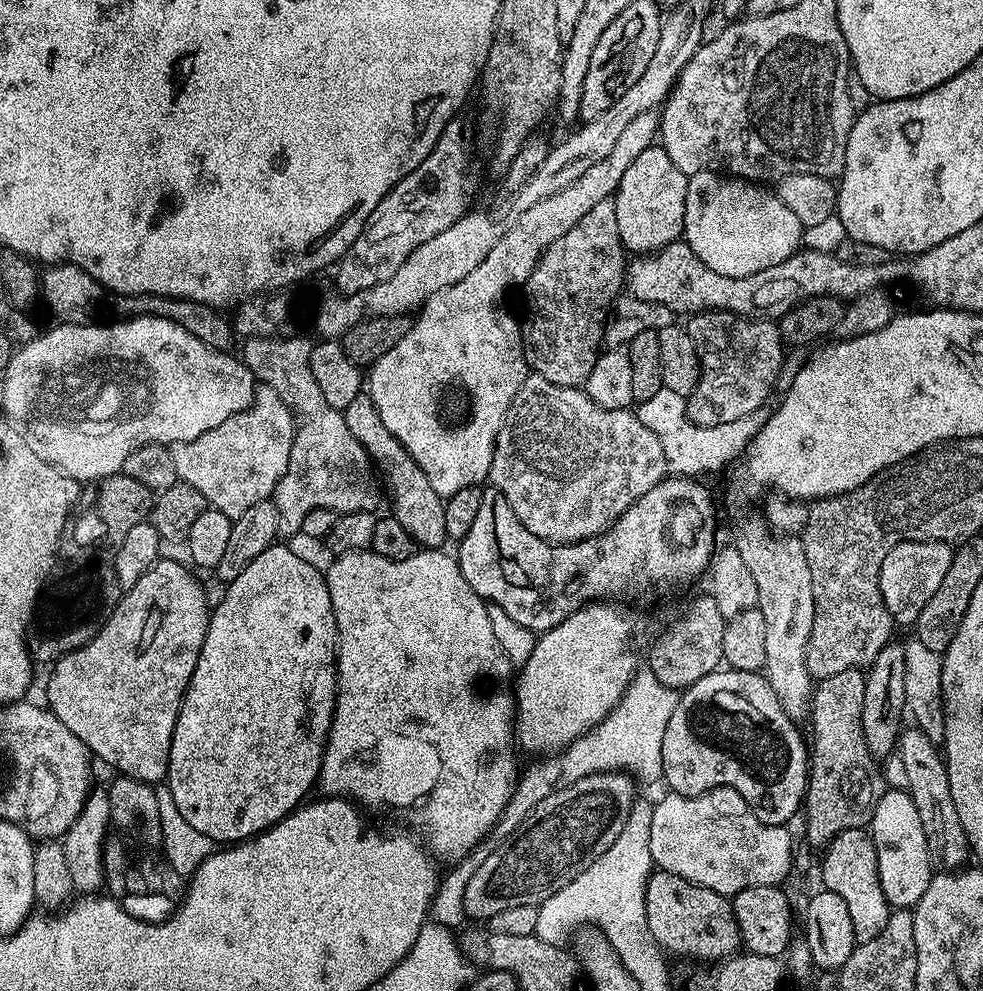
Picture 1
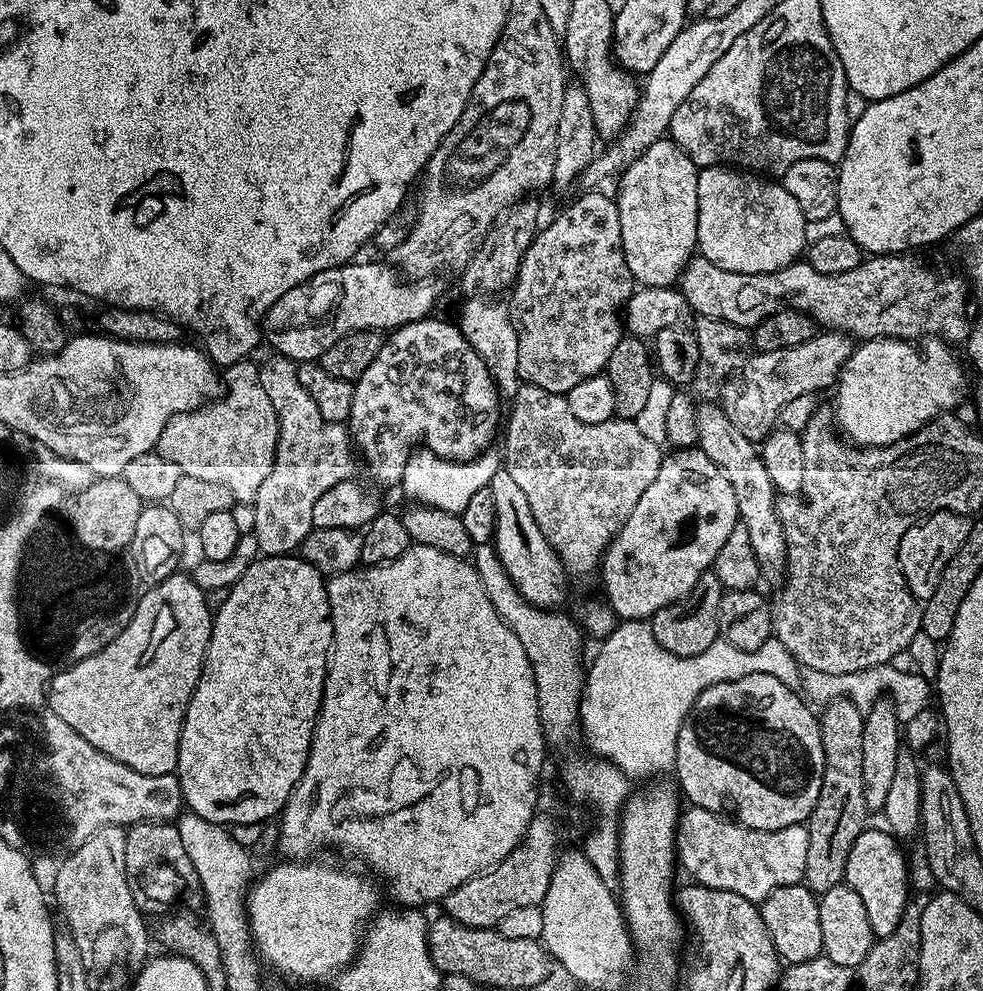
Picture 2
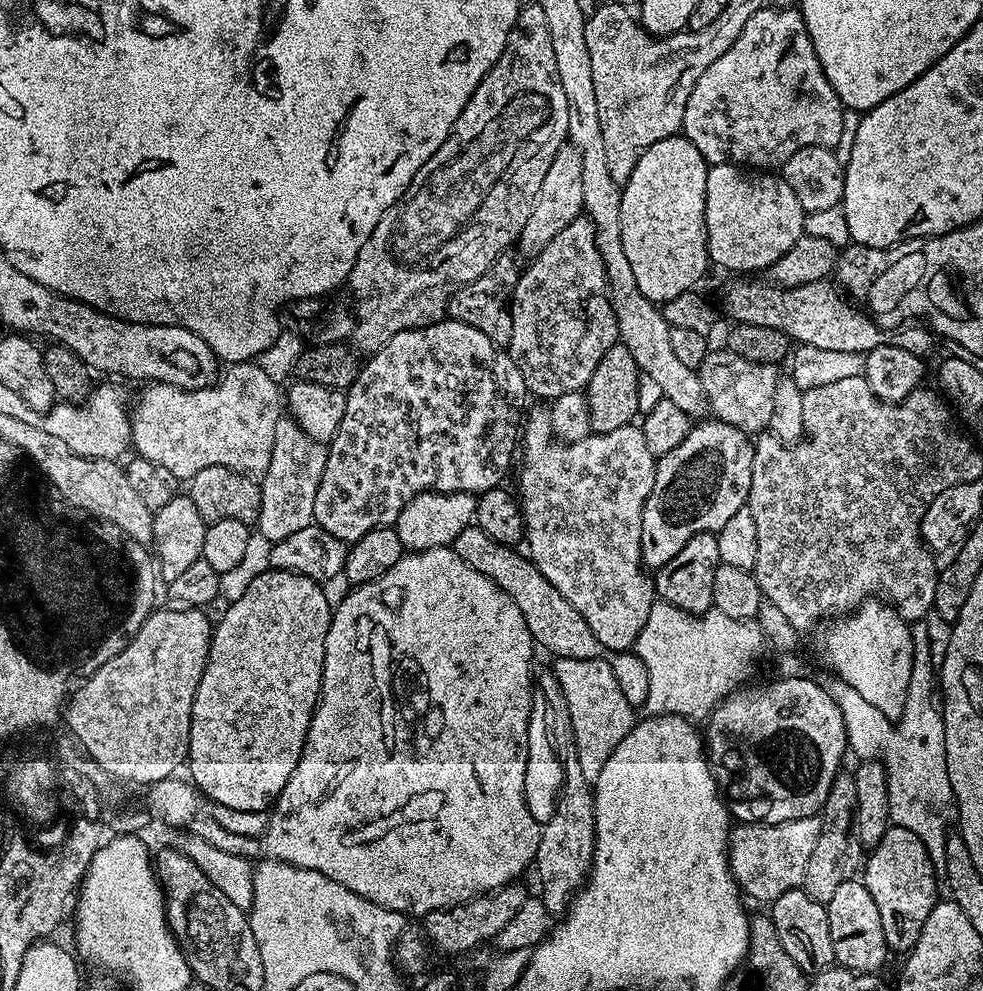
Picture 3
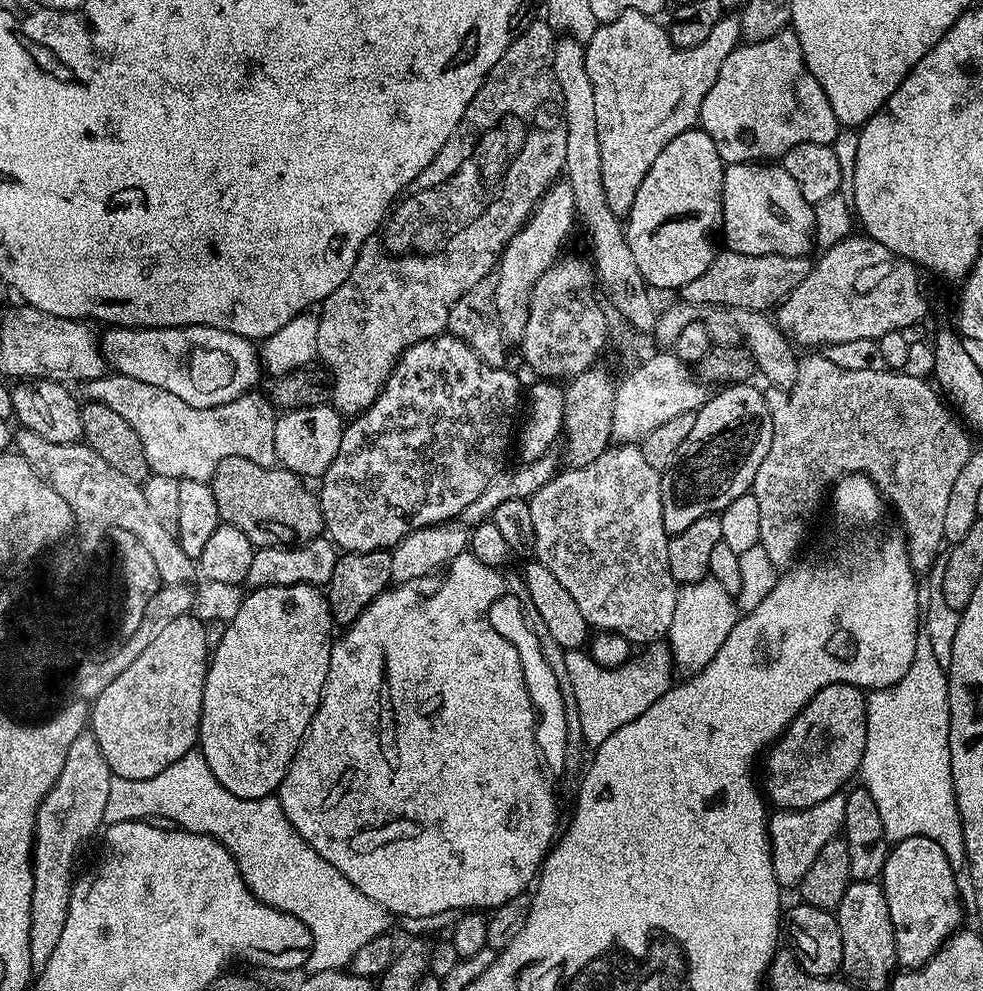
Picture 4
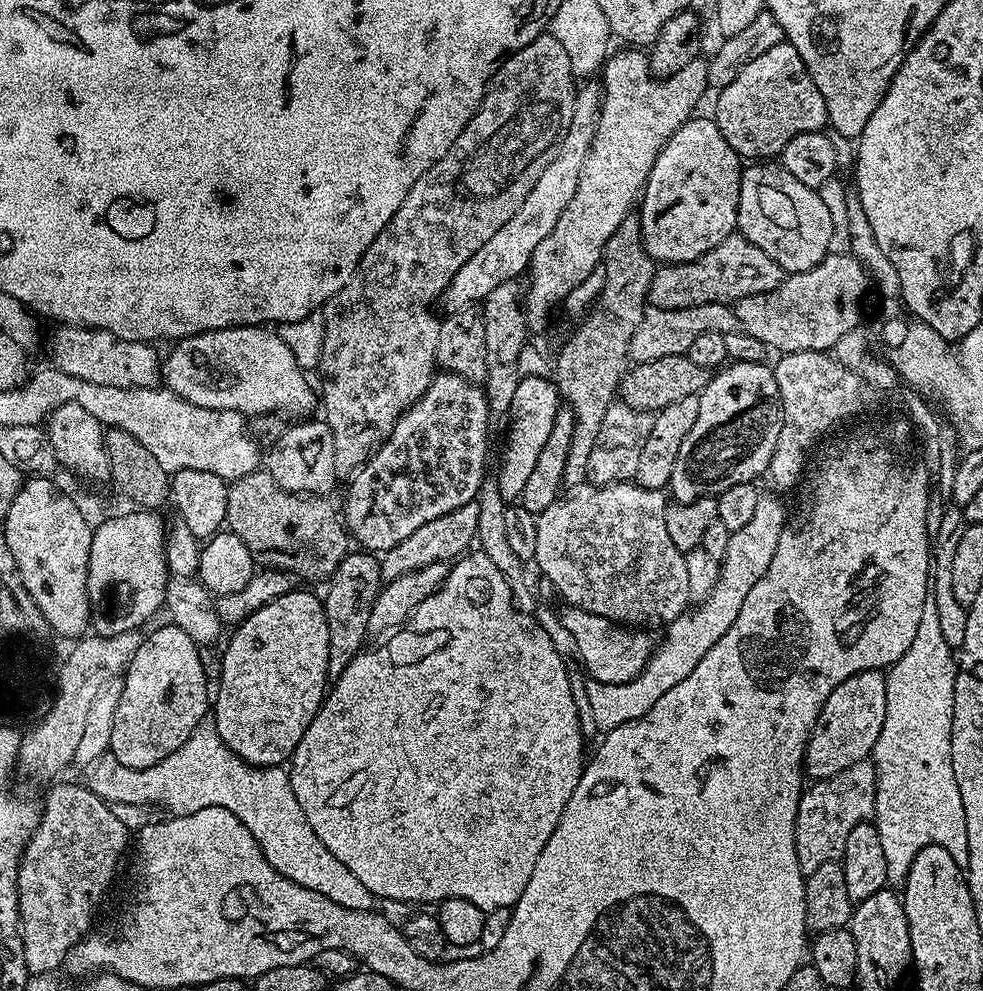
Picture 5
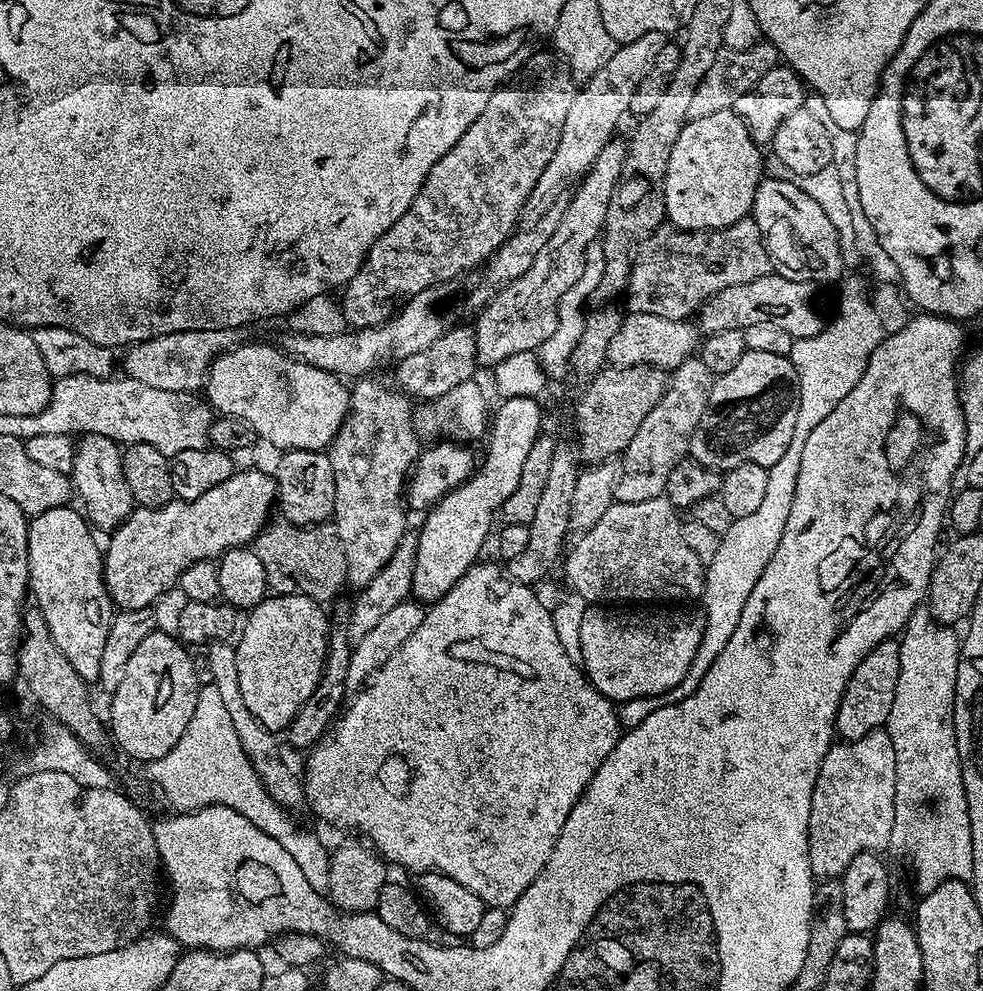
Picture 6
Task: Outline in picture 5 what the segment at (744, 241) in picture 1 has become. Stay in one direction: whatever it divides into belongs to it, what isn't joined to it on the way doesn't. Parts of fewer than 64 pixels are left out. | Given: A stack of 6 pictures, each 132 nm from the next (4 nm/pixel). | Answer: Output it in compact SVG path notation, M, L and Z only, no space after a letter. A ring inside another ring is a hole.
M752 162L741 171L738 194L739 235L770 254L785 274L809 272L830 254L832 219L819 191L794 178L776 162Z

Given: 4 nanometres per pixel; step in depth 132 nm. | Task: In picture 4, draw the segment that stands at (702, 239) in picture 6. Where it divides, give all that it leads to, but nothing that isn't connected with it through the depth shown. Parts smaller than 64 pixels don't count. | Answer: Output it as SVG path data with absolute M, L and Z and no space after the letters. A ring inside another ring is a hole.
M720 250L710 262L706 274L698 274L694 282L679 289L678 296L685 304L717 304L720 310L745 308L767 313L779 306L808 277L812 266L813 261L808 256L738 254Z

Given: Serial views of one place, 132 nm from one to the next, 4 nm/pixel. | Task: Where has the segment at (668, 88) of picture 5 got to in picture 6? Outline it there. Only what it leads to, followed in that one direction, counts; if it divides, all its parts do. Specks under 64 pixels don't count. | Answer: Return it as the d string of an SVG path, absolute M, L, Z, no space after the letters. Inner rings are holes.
M613 138L606 146L602 146L602 154L594 158L592 165L588 167L586 175L579 181L576 194L572 201L564 208L562 222L558 222L558 230L550 234L550 242L542 246L538 258L534 258L530 270L522 274L522 278L514 278L502 294L498 294L487 306L475 317L474 327L476 330L476 363L477 365L490 366L501 365L504 360L522 351L535 353L542 346L542 342L550 338L554 328L558 326L560 299L583 274L584 264L587 262L587 250L601 239L604 231L604 219L606 218L606 206L610 206L610 194L614 194L614 186L618 182L618 174L622 174L622 162L626 158L626 144L623 139Z

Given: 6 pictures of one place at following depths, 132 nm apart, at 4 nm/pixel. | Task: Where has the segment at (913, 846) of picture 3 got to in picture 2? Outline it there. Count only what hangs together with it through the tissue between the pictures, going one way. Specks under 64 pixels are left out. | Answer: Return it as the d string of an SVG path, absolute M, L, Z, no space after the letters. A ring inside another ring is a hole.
M865 827L862 834L850 846L850 858L846 858L844 883L862 898L866 906L866 918L870 918L873 937L879 938L893 933L902 918L904 907L910 902L908 896L908 860L900 849L901 841L883 827Z

